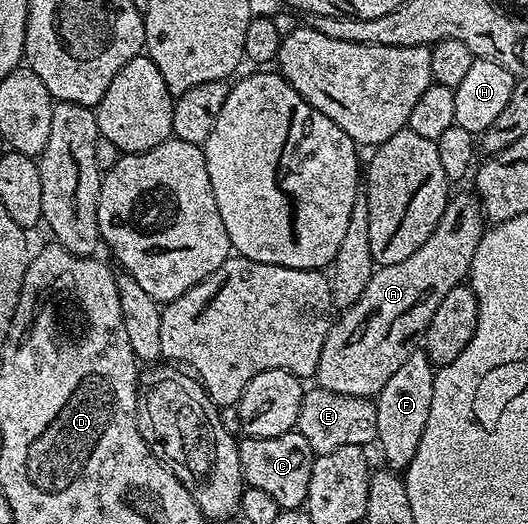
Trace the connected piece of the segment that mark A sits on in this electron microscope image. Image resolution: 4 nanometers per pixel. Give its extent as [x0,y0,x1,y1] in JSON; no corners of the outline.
[314,190,484,397]

